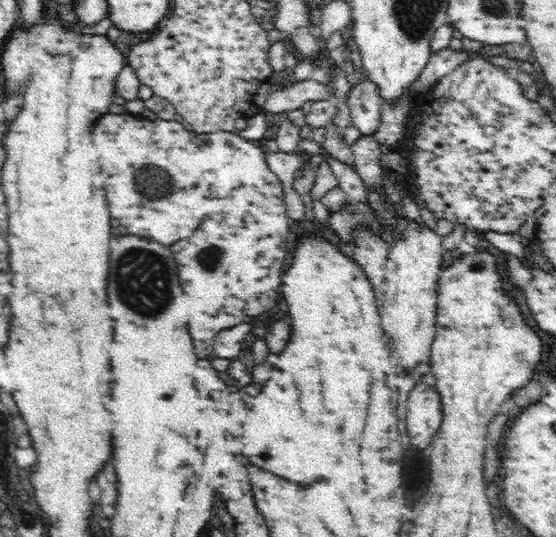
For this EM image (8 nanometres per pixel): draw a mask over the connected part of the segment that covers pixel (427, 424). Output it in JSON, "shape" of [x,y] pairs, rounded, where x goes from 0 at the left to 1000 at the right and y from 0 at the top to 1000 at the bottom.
{"shape":[[[750,711],[732,741],[732,808],[739,831],[764,840],[764,831],[788,803],[795,758],[781,719]]]}

